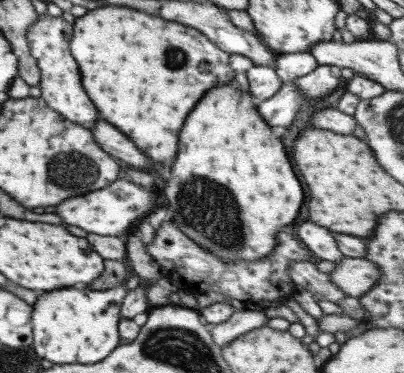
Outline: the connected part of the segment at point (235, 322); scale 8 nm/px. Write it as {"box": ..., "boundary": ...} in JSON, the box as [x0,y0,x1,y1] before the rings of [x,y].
{"box":[208,309,268,349],"boundary":[[[246,309],[235,310],[223,323],[208,325],[213,341],[220,349],[236,337],[266,325],[268,317],[263,312]]]}

